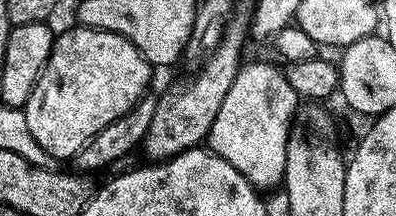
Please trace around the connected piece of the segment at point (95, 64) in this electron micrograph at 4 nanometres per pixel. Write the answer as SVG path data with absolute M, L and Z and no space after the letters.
M76 27L58 36L53 42L53 50L31 91L25 104L24 115L27 119L27 131L43 147L51 159L61 161L76 158L84 145L89 144L115 119L136 107L137 102L146 96L151 66L144 55L126 39L114 33L104 33L101 29Z

